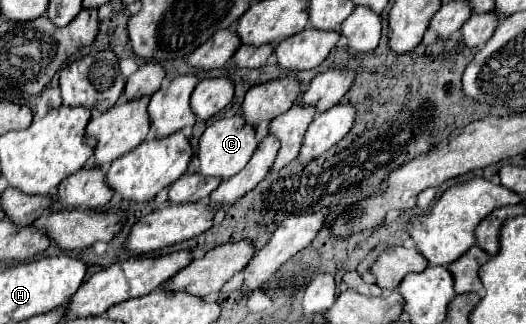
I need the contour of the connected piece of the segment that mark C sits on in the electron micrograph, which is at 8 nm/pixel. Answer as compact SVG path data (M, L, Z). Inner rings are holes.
M233 116L233 118L227 118L227 120L215 120L213 124L207 126L203 136L199 138L199 146L197 146L199 170L197 172L203 178L227 180L227 178L235 176L235 172L245 168L245 164L253 156L255 148L257 148L255 128L245 124L245 120L241 116Z

